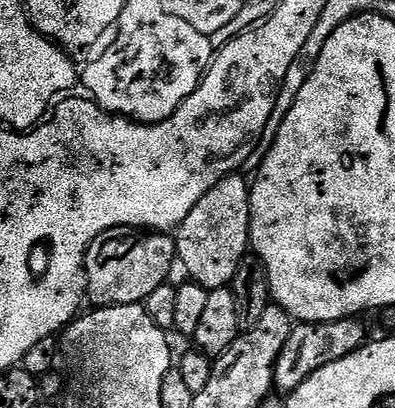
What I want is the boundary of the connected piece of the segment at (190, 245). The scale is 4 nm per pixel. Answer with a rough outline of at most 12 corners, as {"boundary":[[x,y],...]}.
{"boundary":[[226,174],[173,234],[186,277],[222,290],[244,261],[251,192]]}

